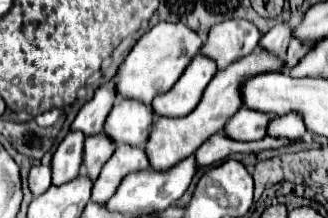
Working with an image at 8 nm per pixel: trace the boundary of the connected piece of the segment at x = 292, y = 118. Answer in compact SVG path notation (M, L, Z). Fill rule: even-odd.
M289 112L283 116L271 118L267 126L267 136L271 138L287 138L287 140L301 140L305 136L307 128L303 122L303 116L299 112Z

